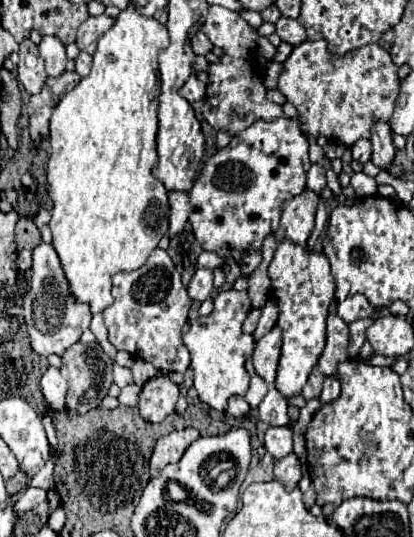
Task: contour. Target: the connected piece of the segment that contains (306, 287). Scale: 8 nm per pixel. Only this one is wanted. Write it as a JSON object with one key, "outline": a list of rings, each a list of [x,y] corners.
{"outline":[[[292,241],[278,245],[268,273],[272,279],[272,297],[280,307],[278,325],[284,333],[276,389],[284,397],[296,397],[300,395],[312,367],[318,363],[318,357],[322,355],[326,343],[326,317],[328,307],[334,299],[334,277],[324,253],[314,253],[312,249],[294,245]]]}

